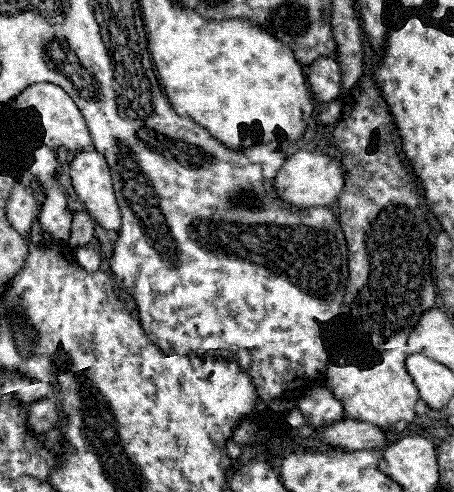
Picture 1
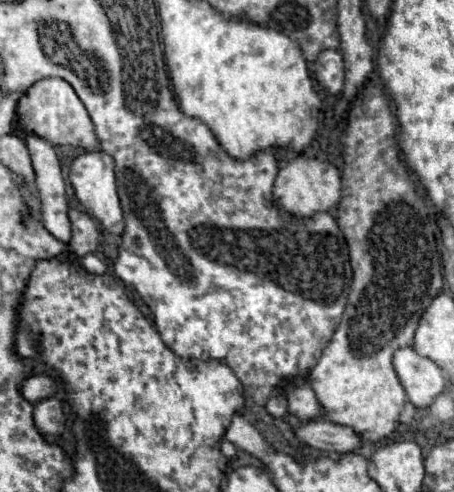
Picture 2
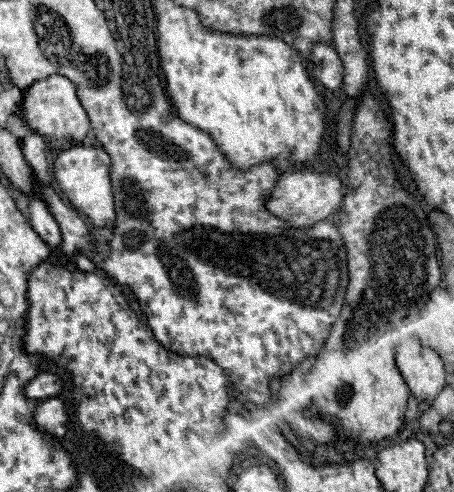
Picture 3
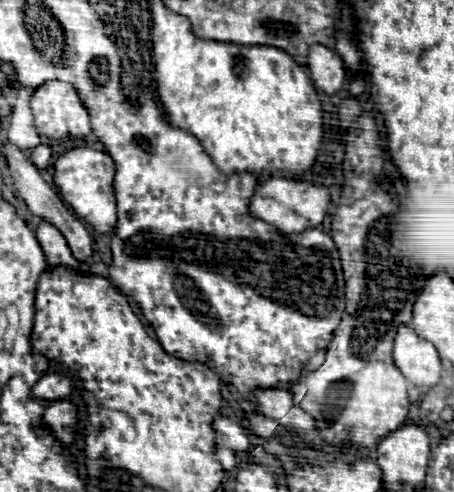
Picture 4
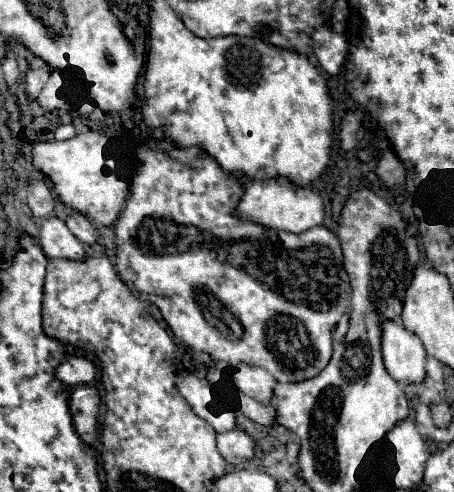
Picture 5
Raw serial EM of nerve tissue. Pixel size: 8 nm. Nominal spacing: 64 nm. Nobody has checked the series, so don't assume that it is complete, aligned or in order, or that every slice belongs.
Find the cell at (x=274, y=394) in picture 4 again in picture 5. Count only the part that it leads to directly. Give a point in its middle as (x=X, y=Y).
(x=253, y=381)

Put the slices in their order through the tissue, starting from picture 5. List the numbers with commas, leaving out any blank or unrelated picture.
5, 4, 3, 2, 1

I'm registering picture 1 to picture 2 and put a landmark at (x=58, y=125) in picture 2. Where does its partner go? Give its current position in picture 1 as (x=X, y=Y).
(x=54, y=123)

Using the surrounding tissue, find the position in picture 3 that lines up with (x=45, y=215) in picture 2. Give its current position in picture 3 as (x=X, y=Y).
(x=33, y=214)

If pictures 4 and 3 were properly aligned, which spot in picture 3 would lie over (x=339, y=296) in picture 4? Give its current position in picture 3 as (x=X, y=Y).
(x=340, y=290)

